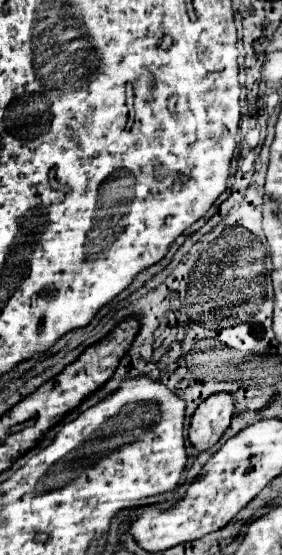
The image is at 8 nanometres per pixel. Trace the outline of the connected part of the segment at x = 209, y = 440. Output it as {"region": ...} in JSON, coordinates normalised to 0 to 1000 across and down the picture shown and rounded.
{"region":[[[759,710],[695,735],[667,771],[667,793],[702,814],[745,811],[801,778],[830,742],[830,724],[823,710]]]}

